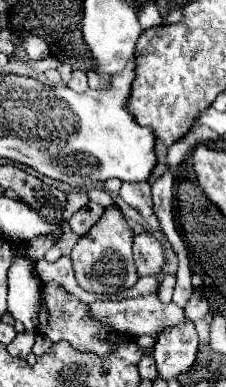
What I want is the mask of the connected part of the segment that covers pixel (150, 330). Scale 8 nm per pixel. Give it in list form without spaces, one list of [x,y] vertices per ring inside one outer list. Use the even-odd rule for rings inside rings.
[[[149,294],[149,296],[139,296],[139,298],[129,298],[129,300],[119,300],[119,302],[93,302],[91,306],[91,314],[93,318],[97,318],[99,322],[103,322],[105,326],[113,326],[113,330],[125,332],[127,336],[159,336],[163,330],[179,326],[185,322],[183,316],[183,308],[179,308],[177,304],[163,304],[157,294]]]

